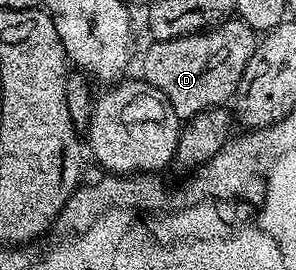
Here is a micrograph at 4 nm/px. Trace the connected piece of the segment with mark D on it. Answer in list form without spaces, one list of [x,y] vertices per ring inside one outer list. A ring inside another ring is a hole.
[[[232,17],[203,32],[150,42],[140,72],[147,83],[166,97],[179,119],[186,121],[195,114],[224,106],[234,96],[256,42],[257,33],[243,20]]]

